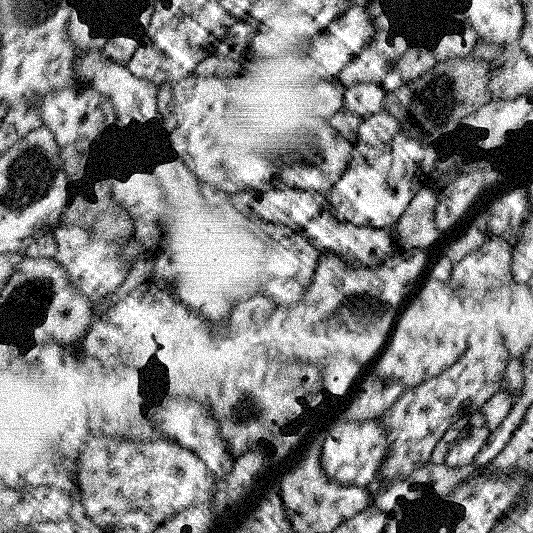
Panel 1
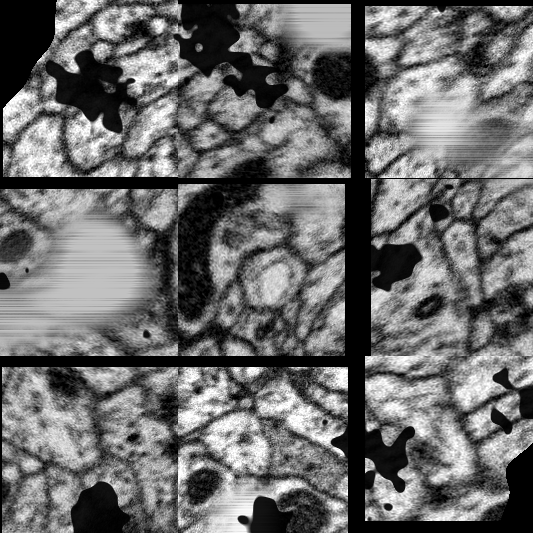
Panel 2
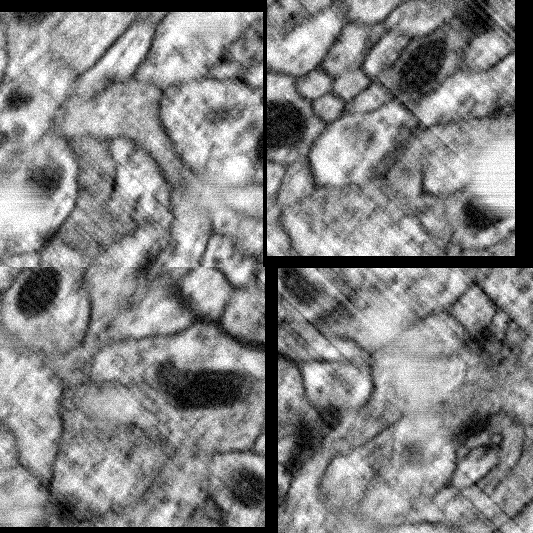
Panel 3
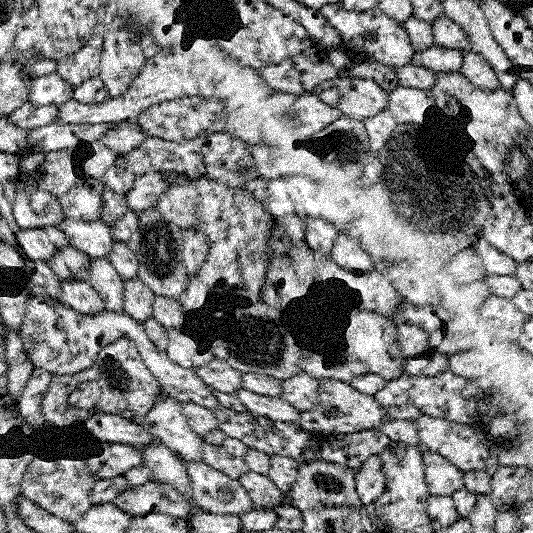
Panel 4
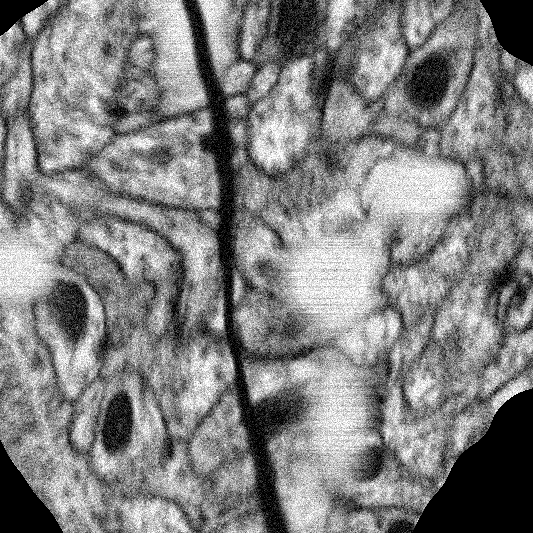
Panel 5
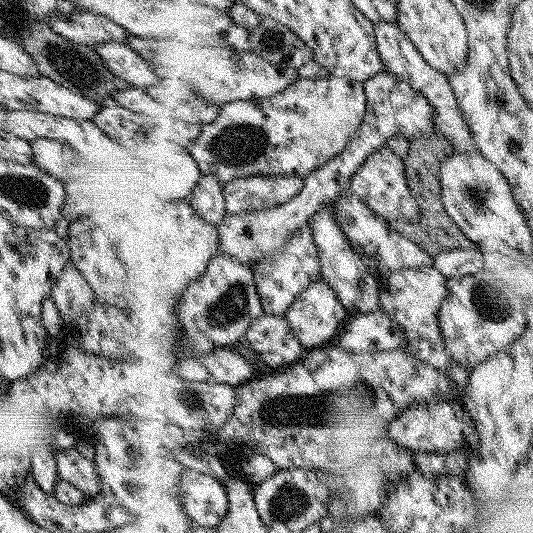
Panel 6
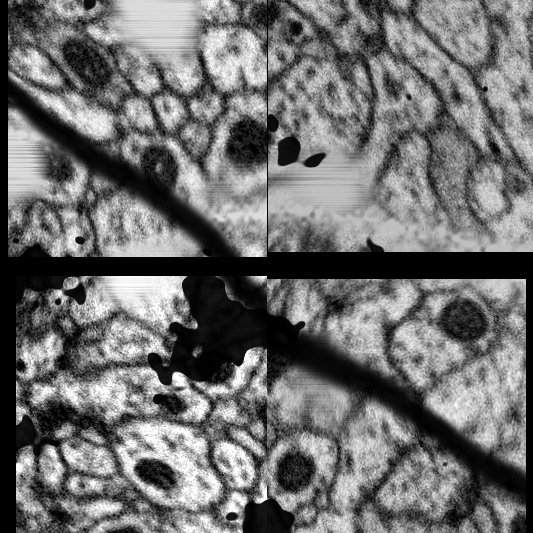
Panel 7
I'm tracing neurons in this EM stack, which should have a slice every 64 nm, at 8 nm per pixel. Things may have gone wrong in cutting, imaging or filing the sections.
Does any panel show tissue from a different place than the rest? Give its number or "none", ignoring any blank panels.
4

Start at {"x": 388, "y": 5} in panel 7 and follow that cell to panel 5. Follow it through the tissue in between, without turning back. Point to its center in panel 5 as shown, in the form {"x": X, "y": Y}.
{"x": 14, "y": 98}

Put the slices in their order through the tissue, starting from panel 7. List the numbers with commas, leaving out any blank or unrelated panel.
7, 6, 3, 5, 1, 2

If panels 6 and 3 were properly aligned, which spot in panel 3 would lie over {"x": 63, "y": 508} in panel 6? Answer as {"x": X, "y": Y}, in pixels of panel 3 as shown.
{"x": 487, "y": 502}

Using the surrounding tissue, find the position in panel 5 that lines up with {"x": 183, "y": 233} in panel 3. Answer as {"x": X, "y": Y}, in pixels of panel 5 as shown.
{"x": 195, "y": 264}

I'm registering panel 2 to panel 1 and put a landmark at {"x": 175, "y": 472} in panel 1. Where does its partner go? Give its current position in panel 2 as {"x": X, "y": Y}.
{"x": 42, "y": 379}

